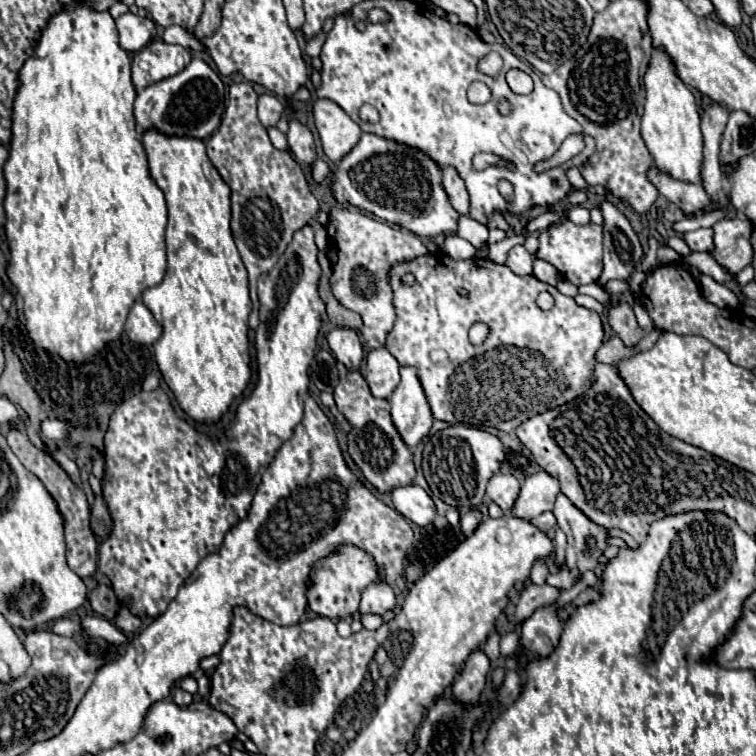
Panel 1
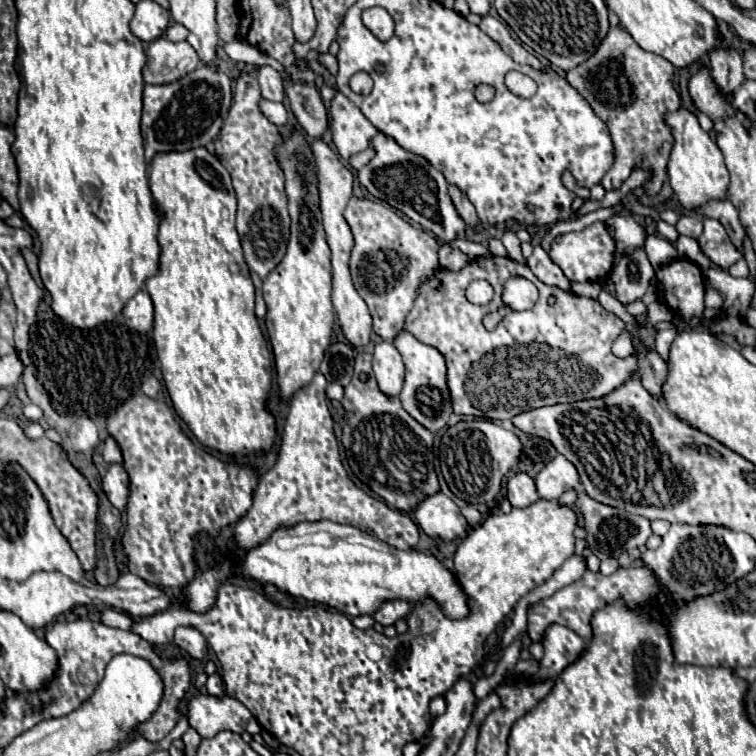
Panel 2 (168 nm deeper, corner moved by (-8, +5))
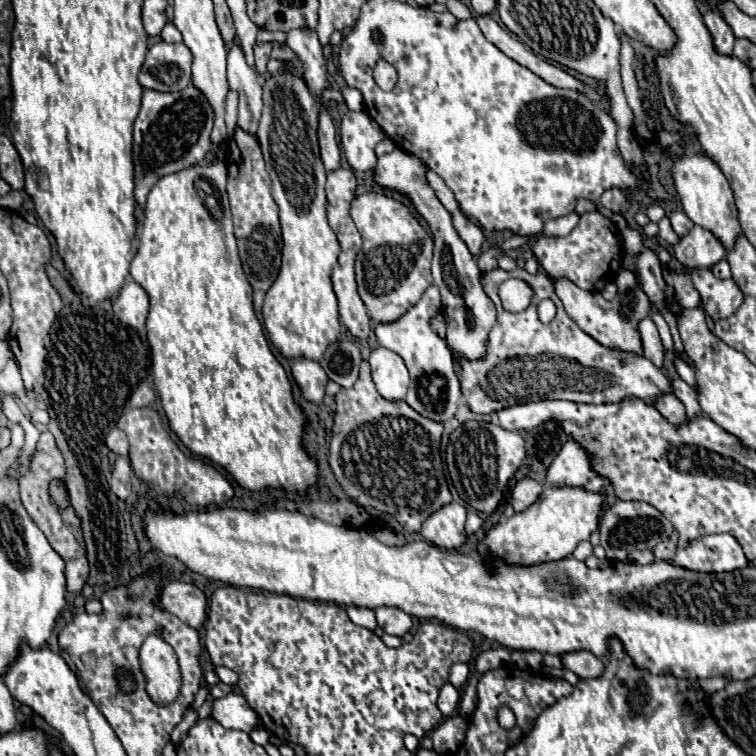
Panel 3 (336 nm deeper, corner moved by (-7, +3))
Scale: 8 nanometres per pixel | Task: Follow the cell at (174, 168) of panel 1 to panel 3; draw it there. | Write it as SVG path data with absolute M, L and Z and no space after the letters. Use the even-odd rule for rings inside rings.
M198 164L158 180L148 194L130 276L150 296L146 330L152 350L154 386L160 394L168 424L182 444L192 454L220 464L250 492L266 488L282 488L296 494L318 492L318 462L302 444L302 434L308 424L306 414L296 406L286 370L272 354L262 324L254 314L252 286L246 280L236 250L224 164ZM202 180L212 184L220 194L224 212L220 220L210 216L200 198L198 184Z

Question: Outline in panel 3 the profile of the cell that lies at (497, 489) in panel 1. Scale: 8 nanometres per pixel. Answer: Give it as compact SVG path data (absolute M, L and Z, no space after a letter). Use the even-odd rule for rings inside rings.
M524 478L514 486L510 504L514 506L516 512L522 512L522 510L526 510L528 506L532 506L538 500L540 492L542 492L542 484L540 482L536 482L532 478Z

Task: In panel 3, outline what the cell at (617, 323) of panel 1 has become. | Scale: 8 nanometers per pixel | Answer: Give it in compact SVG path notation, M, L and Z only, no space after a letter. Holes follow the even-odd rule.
M666 394L662 396L658 402L656 402L656 410L674 426L680 426L680 424L686 424L686 410L684 410L684 404L672 396L672 394Z

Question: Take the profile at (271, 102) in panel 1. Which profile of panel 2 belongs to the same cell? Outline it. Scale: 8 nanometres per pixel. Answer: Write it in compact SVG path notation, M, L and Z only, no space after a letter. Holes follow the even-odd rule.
M263 66L259 70L259 86L261 86L261 96L265 100L271 100L271 102L283 102L285 98L285 92L283 92L283 80L279 76L277 70L273 70L271 66Z

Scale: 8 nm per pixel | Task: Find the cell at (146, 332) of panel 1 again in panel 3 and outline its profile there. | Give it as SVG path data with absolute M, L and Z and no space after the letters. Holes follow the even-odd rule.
M128 282L122 286L118 296L112 300L114 316L126 324L136 328L138 332L144 330L146 316L148 316L148 296L144 288L138 288L138 284Z

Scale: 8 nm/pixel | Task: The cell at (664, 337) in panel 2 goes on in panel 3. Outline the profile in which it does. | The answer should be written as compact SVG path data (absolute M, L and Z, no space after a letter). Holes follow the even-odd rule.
M674 380L674 392L678 396L678 400L682 400L684 408L686 408L686 416L688 418L698 418L698 416L704 416L702 414L702 408L698 408L698 398L696 398L696 392L682 380Z

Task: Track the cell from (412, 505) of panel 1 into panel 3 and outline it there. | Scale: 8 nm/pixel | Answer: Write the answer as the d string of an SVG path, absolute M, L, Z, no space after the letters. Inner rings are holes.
M452 502L438 512L434 512L424 524L420 534L426 542L444 548L444 550L458 550L464 540L464 522L466 522L466 508Z

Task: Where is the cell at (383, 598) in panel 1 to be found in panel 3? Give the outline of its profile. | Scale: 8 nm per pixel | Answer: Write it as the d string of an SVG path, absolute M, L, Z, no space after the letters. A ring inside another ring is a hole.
M382 606L382 608L376 610L376 618L378 618L378 626L386 634L394 634L394 636L400 636L400 638L406 632L410 632L410 628L412 628L412 616L402 612L400 608Z

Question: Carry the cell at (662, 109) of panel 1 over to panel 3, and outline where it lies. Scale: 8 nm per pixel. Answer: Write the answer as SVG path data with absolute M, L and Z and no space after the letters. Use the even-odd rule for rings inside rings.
M692 152L674 164L674 184L688 218L694 224L710 230L726 250L732 250L736 244L736 238L742 236L744 232L738 222L738 210L734 204L730 184L722 174L722 170L706 154Z

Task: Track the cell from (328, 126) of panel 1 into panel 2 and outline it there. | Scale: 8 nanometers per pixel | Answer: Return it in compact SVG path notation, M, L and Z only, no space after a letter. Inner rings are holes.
M341 92L335 94L329 108L333 144L343 160L369 148L369 140L377 134L377 128L361 114L361 110Z

